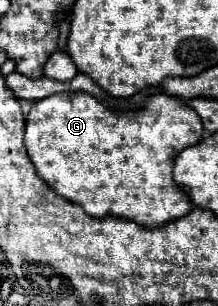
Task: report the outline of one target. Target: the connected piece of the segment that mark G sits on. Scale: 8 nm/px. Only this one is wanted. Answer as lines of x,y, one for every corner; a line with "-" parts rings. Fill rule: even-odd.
64,92
48,96
32,106
26,120
24,144
38,174
66,200
80,204
96,218
118,216
152,228
184,216
194,208
186,192
174,182
172,166
174,154
178,156
184,148
198,144
202,138
202,120
198,120
192,108
172,96
154,96
144,110
116,112
86,92

